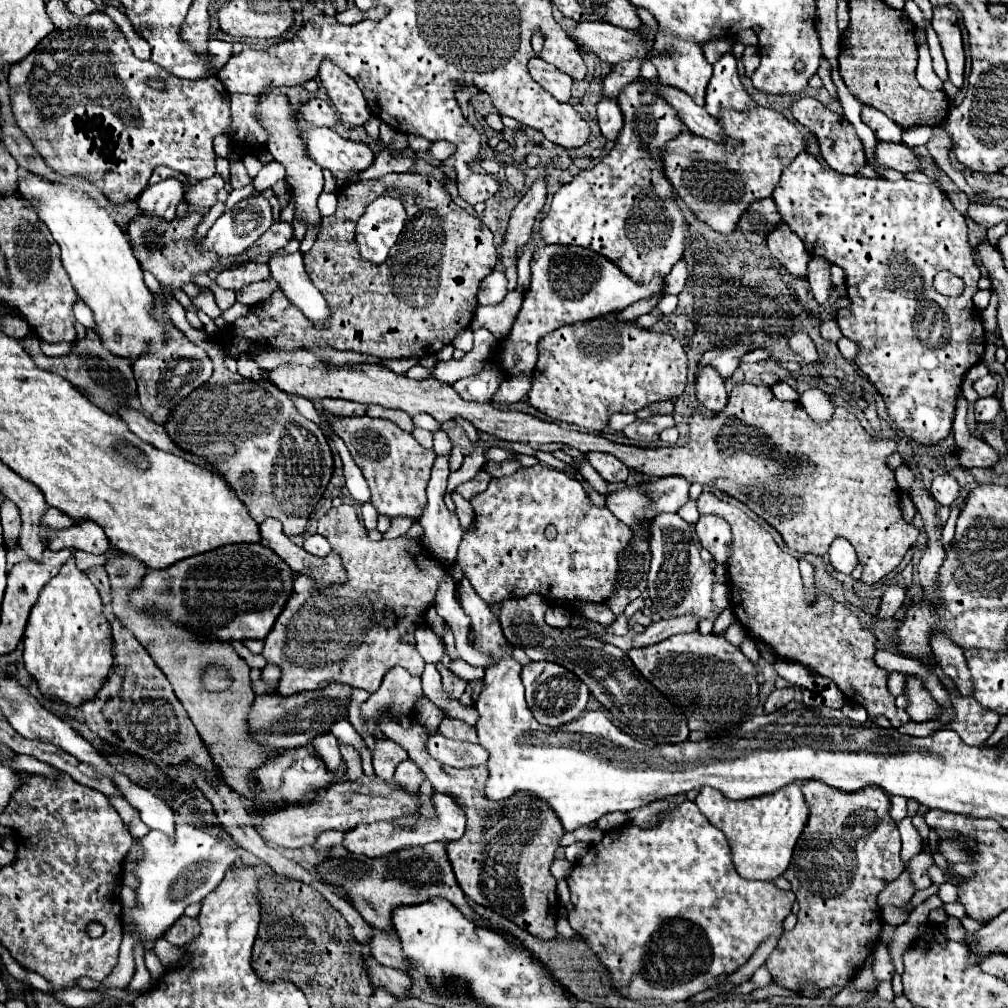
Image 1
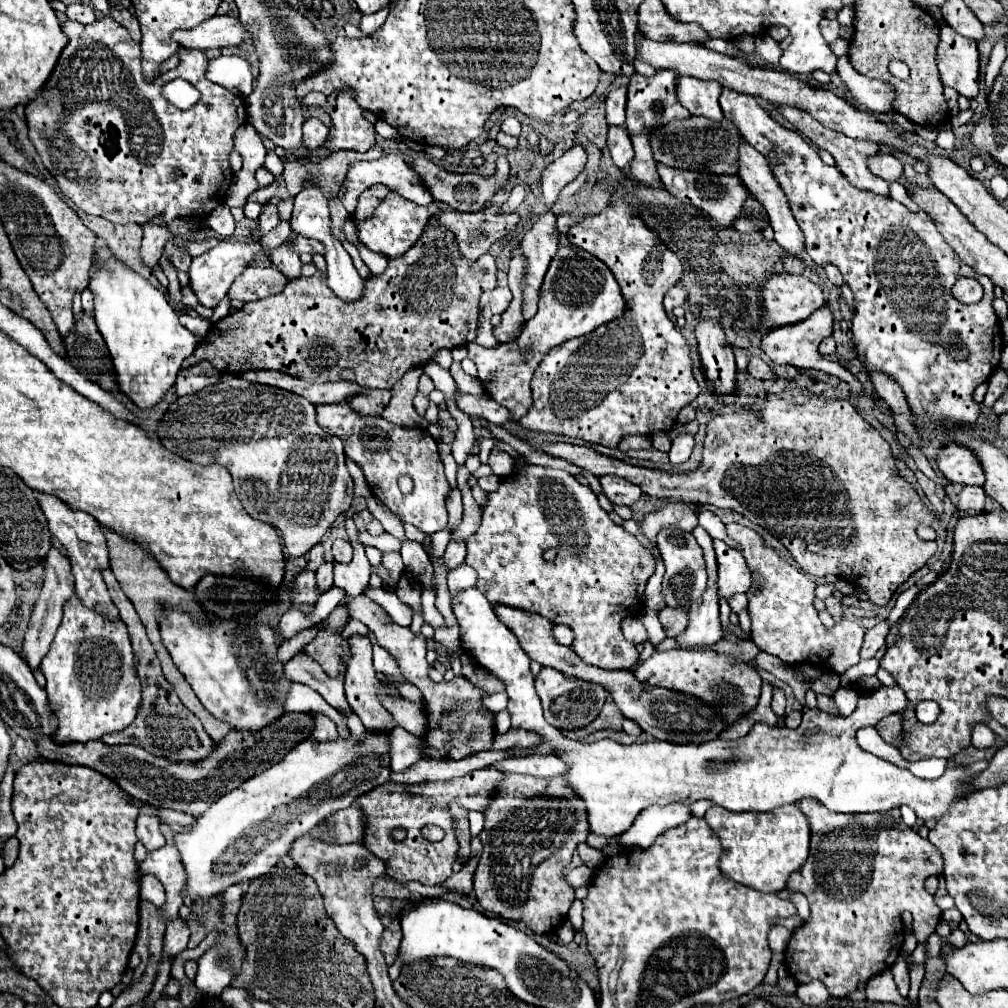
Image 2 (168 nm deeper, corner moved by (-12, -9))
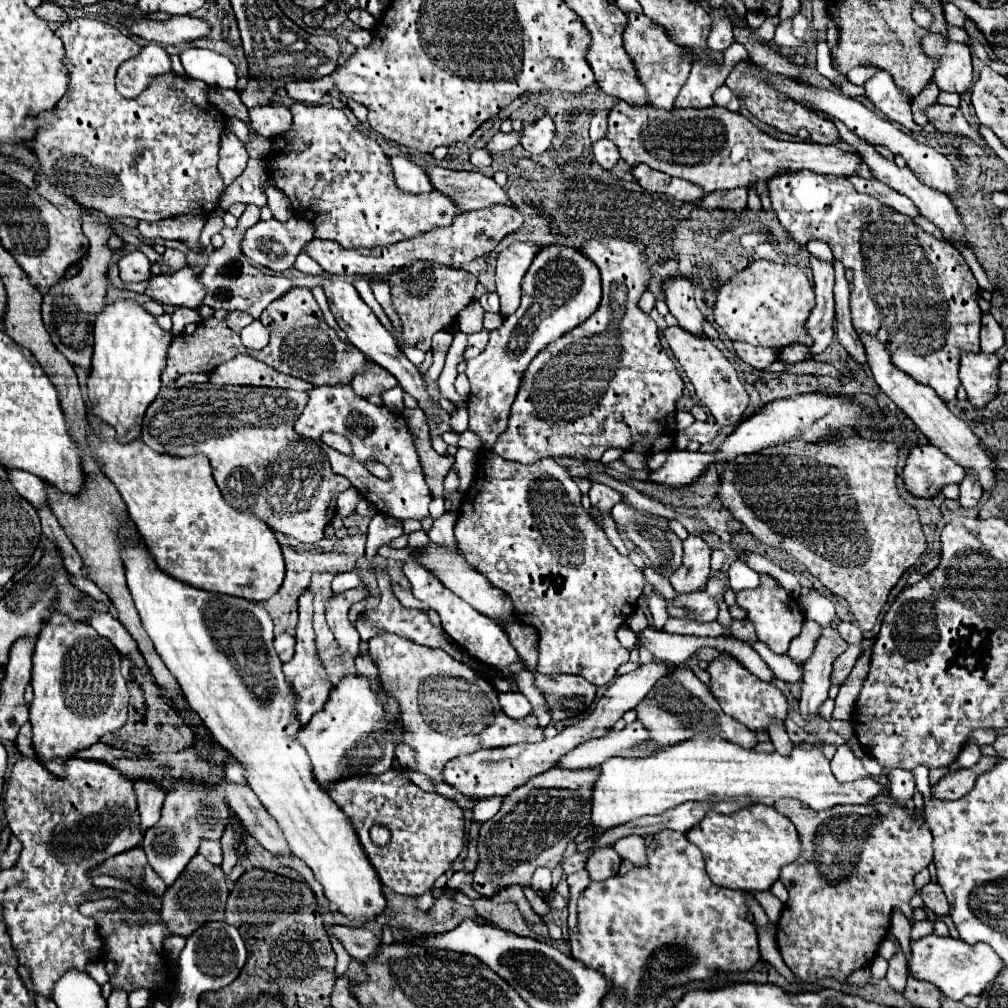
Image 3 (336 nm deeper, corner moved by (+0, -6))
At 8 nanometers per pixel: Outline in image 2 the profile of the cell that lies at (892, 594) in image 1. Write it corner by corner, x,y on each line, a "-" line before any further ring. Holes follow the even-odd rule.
880,620
874,628
870,628
866,632
866,638
864,638
864,646
860,650
860,658
874,658
874,654
884,646
884,640
886,640
886,634
888,634
888,620

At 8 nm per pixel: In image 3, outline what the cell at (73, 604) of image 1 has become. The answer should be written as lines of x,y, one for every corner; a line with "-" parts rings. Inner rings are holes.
52,615
42,633
38,635
34,649
32,669
34,701
30,705
30,723
34,729
32,747
38,761
56,777
64,777
64,763
76,755
76,751
88,749
100,741
104,733
118,731
126,721
128,687
120,675
120,655
112,643
100,637
86,623
72,623
66,615

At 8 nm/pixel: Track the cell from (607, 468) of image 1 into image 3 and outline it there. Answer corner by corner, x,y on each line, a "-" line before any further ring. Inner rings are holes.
592,483
588,497
590,497
592,507
602,511
602,513
608,513
616,503
622,501
622,495
618,491
614,491
602,483

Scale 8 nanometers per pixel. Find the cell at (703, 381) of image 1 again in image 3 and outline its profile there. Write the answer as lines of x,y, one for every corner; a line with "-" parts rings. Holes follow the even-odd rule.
666,279
662,285
664,301
670,313
678,319
678,325
694,335
704,335
704,317
694,303
694,287
688,279

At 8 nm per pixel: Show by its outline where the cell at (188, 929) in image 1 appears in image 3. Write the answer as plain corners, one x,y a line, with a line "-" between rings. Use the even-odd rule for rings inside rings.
200,853
190,859
180,877
166,889
162,897
162,917
174,935
192,935
200,925
224,919
224,907
228,899
228,885
220,865
212,865

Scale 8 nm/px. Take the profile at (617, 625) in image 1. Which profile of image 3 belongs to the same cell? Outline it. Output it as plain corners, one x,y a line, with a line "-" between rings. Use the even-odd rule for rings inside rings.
627,624
622,625
617,631
617,637
621,643
621,645
631,651
637,641
637,637
635,633
627,627

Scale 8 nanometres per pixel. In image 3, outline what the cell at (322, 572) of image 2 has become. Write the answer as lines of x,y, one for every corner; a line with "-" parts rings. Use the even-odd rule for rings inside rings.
306,591
298,599
298,613
300,613
300,621
298,621
298,629
296,629
296,653
288,663
284,663
284,675
292,683
292,689
296,693
296,703
298,703
298,719
304,725
324,707
324,703
330,695
330,689
334,685
326,673
324,663
318,659
318,649
316,649
314,629
312,629
312,595
310,595
310,591

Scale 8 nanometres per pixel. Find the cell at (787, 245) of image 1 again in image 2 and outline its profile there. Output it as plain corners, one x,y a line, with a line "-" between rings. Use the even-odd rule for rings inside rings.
740,140
740,148
738,148
738,170
740,170
740,178
742,182
748,186
748,190
756,196
756,200
766,208
768,216
770,216
770,224
772,224
772,230
774,230
774,238
776,242
792,256
796,258
804,258
804,234
800,230
800,226
796,224
790,208
788,208
788,200
784,196
784,192
780,190
764,154
760,154
754,146
748,146
748,142

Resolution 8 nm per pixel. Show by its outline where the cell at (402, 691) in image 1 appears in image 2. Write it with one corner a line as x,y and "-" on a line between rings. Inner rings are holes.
377,643
373,644
373,665
376,668
376,672
382,672
388,680
394,680
394,682
406,682
406,678
396,672
396,660
388,654
388,652
379,646

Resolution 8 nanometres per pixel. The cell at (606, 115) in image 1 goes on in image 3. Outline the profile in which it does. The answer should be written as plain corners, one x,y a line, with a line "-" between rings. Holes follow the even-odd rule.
600,139
594,143
594,157
604,169
612,169
618,163
620,153
618,153
618,147
610,139

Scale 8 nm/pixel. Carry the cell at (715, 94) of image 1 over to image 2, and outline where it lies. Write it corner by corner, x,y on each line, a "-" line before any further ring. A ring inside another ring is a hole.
724,88
720,96
720,108
728,122
734,122
738,132
748,144
756,146
762,154
774,150
780,156
780,164
774,176
784,190
790,210
804,232
806,252
818,264
834,264
844,276
856,298
856,314
852,318
852,338
856,354
868,374
882,372
900,384
904,390
910,410
924,420
930,420
934,432
946,434
952,420
954,426
970,424
980,414
980,404
974,402
974,388
990,378
990,374
1000,364
1000,354
1004,348
1004,338
1000,330
1000,318
992,308
994,284
988,276
974,272
966,266
958,254
948,246
942,234
936,230
932,218
924,212
912,212
904,204
892,200
890,196
874,194
868,190
854,188
848,184
844,174
836,166
826,166
818,152
796,132
778,124
768,110
764,110
754,96
740,94
736,90
-
958,278
974,278
984,286
984,298
978,304
962,304
952,294
950,288

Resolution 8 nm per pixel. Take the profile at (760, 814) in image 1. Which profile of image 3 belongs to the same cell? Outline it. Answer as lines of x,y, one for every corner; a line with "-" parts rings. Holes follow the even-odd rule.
762,803
746,807
736,815
710,811
686,833
686,837
702,851
710,879
728,889
768,891
780,877
780,869
800,857
800,837
792,821
774,807

